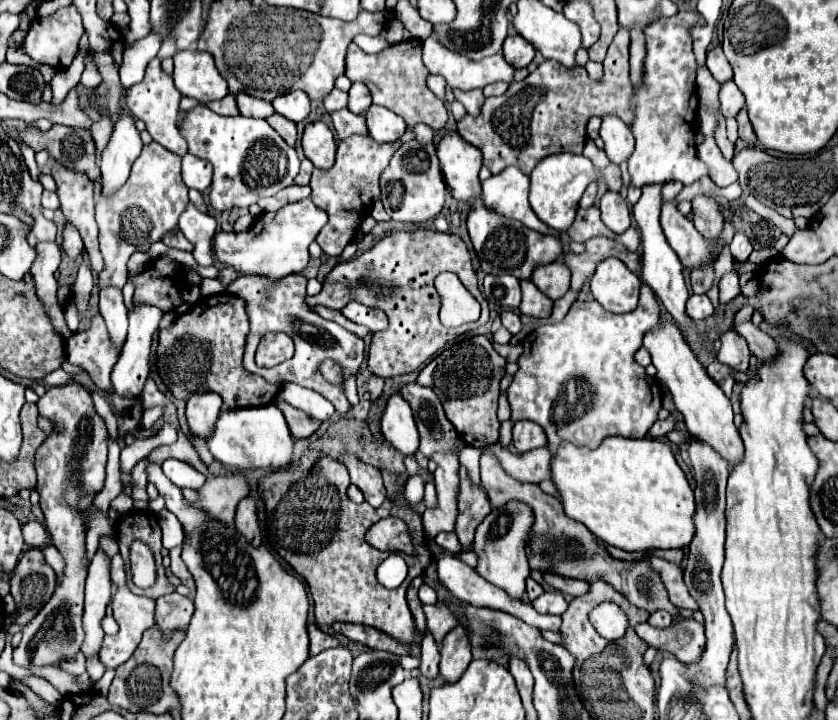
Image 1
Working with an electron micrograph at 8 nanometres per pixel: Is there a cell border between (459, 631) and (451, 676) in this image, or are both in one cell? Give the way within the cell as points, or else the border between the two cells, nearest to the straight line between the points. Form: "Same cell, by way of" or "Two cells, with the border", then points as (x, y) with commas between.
Same cell, by way of (445, 665)

